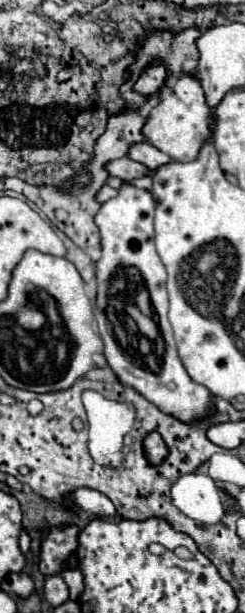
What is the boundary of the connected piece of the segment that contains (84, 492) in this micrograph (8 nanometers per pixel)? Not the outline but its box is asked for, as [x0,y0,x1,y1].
[69,489,117,519]

